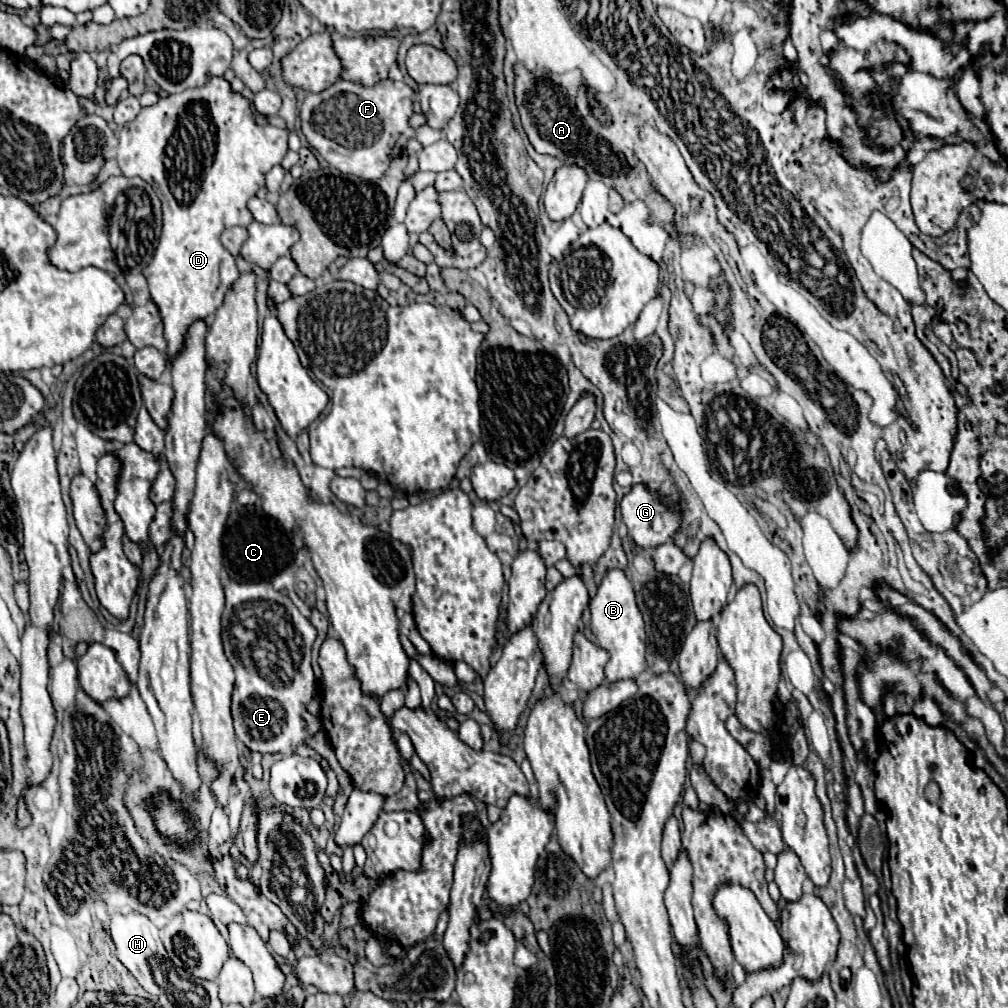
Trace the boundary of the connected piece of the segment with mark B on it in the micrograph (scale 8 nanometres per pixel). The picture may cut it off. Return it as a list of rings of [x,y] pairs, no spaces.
[[[610,569],[602,583],[598,585],[598,593],[590,599],[590,629],[598,639],[598,645],[610,653],[606,663],[606,679],[620,681],[620,679],[636,679],[642,671],[648,669],[644,653],[646,653],[646,633],[644,633],[644,619],[634,599],[634,589],[630,579],[622,569]]]

